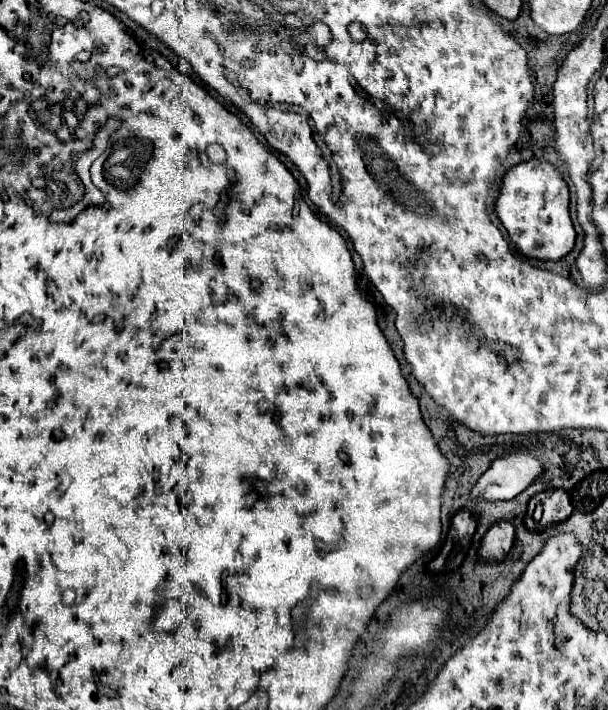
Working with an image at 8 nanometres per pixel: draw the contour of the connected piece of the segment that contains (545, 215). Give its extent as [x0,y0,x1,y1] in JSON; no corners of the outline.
[496,160,576,260]

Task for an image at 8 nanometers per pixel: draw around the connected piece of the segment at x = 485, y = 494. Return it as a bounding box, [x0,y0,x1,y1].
[470,452,542,502]

